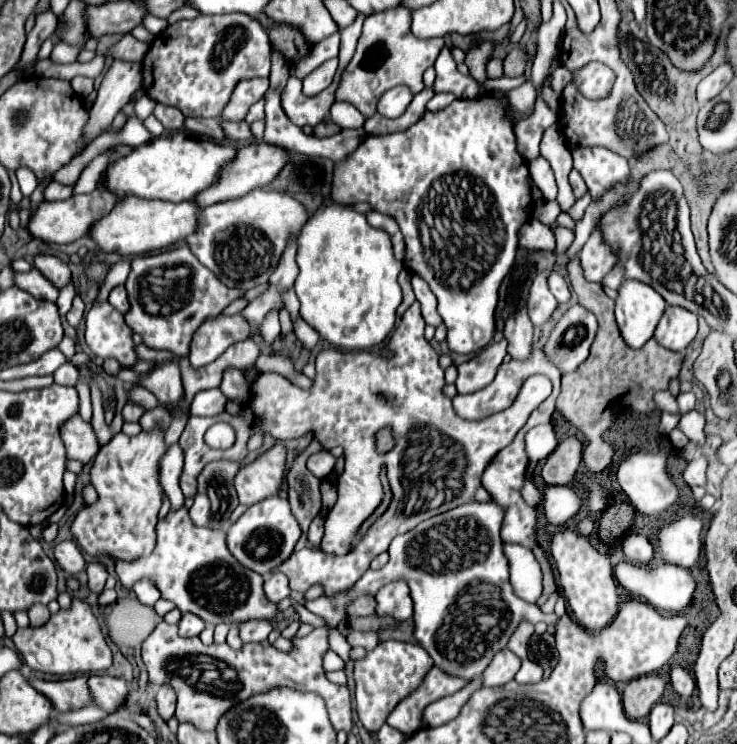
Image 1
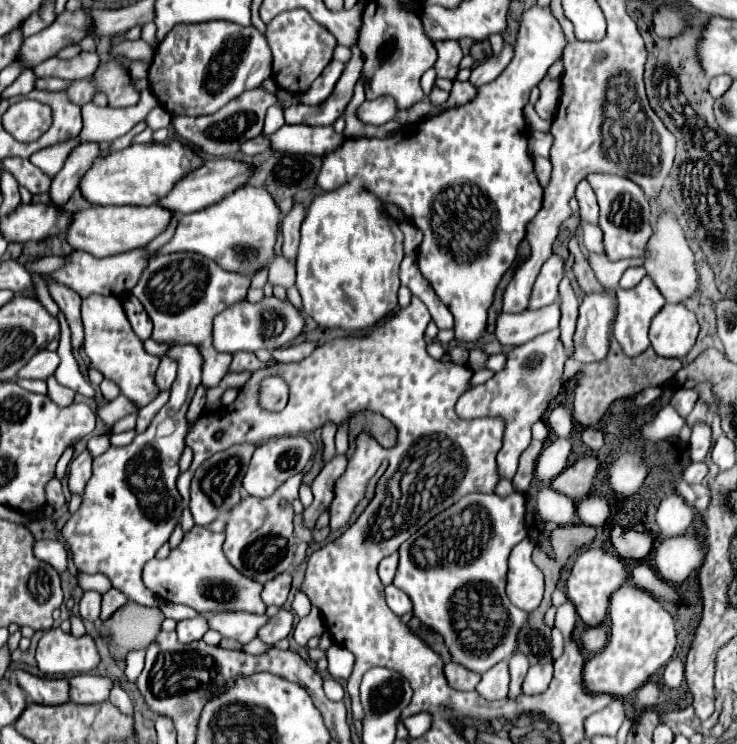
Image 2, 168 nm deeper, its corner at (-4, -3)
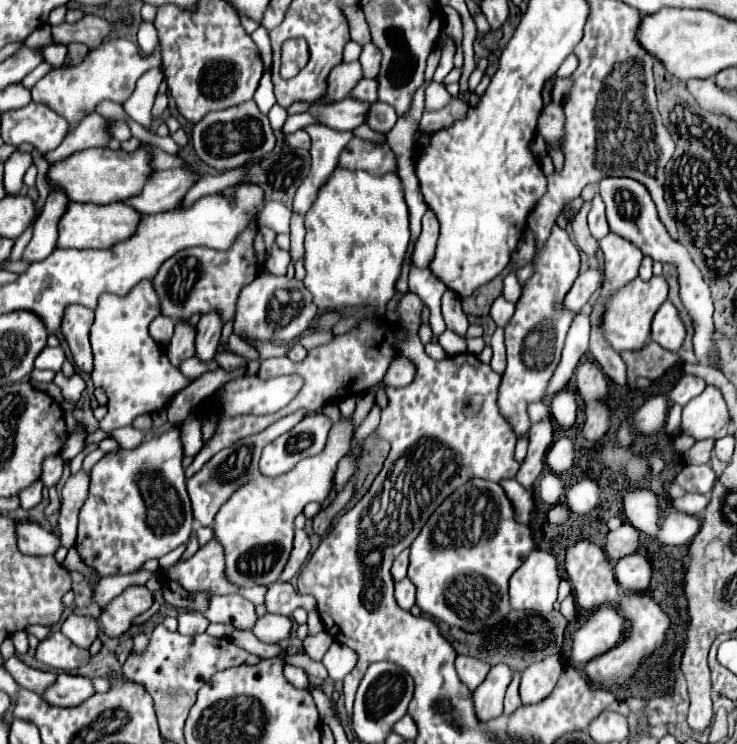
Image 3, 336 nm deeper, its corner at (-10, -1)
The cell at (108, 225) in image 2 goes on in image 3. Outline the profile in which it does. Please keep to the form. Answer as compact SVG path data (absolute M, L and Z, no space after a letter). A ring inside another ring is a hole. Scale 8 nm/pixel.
M69 202L67 214L63 214L59 222L59 248L111 248L127 238L131 238L139 224L143 220L143 214L133 210L131 206L123 202L99 206L99 204L81 204L81 202Z

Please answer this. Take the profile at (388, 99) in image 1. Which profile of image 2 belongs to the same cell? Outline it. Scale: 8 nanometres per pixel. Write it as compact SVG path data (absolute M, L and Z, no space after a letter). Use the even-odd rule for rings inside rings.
M383 96L383 98L377 98L373 102L365 100L361 104L361 108L357 108L357 118L363 122L363 124L375 124L375 126L381 126L389 120L395 118L395 112L397 112L397 106L393 102L393 98L389 96Z

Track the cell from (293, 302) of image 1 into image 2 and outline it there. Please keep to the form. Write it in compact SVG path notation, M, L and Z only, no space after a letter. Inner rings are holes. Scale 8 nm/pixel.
M283 256L275 258L269 264L269 282L281 284L285 288L295 284L295 260L285 260Z

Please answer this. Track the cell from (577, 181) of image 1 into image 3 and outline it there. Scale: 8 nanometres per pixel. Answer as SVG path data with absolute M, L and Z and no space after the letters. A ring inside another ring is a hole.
M597 192L593 202L591 202L591 212L589 212L589 230L591 234L601 240L603 236L609 234L609 226L607 226L607 220L605 220L605 206L603 206L603 200L601 200L601 194Z

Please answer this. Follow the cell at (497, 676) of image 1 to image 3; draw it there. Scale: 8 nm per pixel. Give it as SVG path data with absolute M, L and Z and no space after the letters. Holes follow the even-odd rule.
M497 664L489 670L483 684L473 692L475 712L481 720L495 718L503 712L505 690L511 682L511 668L507 664Z

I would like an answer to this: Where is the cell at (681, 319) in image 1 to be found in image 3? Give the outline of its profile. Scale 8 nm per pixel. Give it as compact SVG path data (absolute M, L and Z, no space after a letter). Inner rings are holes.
M669 300L663 302L651 324L651 340L661 344L669 352L677 352L683 346L685 334L687 328L679 318L677 308Z

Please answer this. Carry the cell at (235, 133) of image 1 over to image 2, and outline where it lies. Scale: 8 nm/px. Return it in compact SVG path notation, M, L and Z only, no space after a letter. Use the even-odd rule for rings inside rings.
M285 124L275 134L269 136L273 150L293 152L293 154L315 154L323 156L339 148L345 140L337 134L333 126L307 126L307 124Z

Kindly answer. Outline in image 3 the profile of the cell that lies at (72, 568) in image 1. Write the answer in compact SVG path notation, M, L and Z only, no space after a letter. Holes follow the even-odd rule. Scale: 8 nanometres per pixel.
M17 522L19 530L19 550L29 556L49 556L61 548L59 538L53 532L47 532L39 524L21 524Z

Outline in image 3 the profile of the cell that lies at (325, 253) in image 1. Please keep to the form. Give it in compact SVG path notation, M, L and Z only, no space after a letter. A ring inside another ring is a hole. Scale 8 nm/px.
M335 168L335 172L329 176L329 180L323 184L323 188L319 190L317 200L313 202L311 210L305 216L305 270L307 276L303 280L305 288L311 292L313 296L313 304L319 310L343 310L343 308L357 308L357 306L375 306L375 308L385 308L387 302L395 296L395 284L401 276L401 268L405 262L405 254L407 254L407 246L409 246L409 212L407 212L407 204L403 200L403 188L401 188L401 180L397 174L385 174L385 176L373 176L367 174L365 170L343 170L343 168Z

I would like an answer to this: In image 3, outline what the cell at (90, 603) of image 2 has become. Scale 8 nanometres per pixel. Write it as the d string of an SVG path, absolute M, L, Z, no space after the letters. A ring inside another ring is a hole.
M69 614L67 620L61 626L61 632L75 642L77 646L89 648L91 642L95 640L97 632L99 632L99 624L95 618L91 616L77 616L77 614Z

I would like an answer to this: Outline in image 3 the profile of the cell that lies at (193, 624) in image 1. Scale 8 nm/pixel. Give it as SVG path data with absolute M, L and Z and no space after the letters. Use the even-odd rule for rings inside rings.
M179 612L177 616L179 620L179 632L181 634L203 634L209 626L207 618L203 618L203 614L197 614L197 612Z

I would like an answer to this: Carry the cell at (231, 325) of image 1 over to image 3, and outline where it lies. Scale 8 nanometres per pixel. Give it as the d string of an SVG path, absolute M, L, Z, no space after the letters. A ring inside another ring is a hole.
M263 276L255 278L249 286L245 286L239 294L235 320L233 320L233 334L241 340L249 342L275 342L275 344L289 344L303 336L315 318L319 316L319 308L311 304L311 294L307 294L305 286L299 280L289 280L287 276ZM289 292L289 300L281 302L279 294Z

